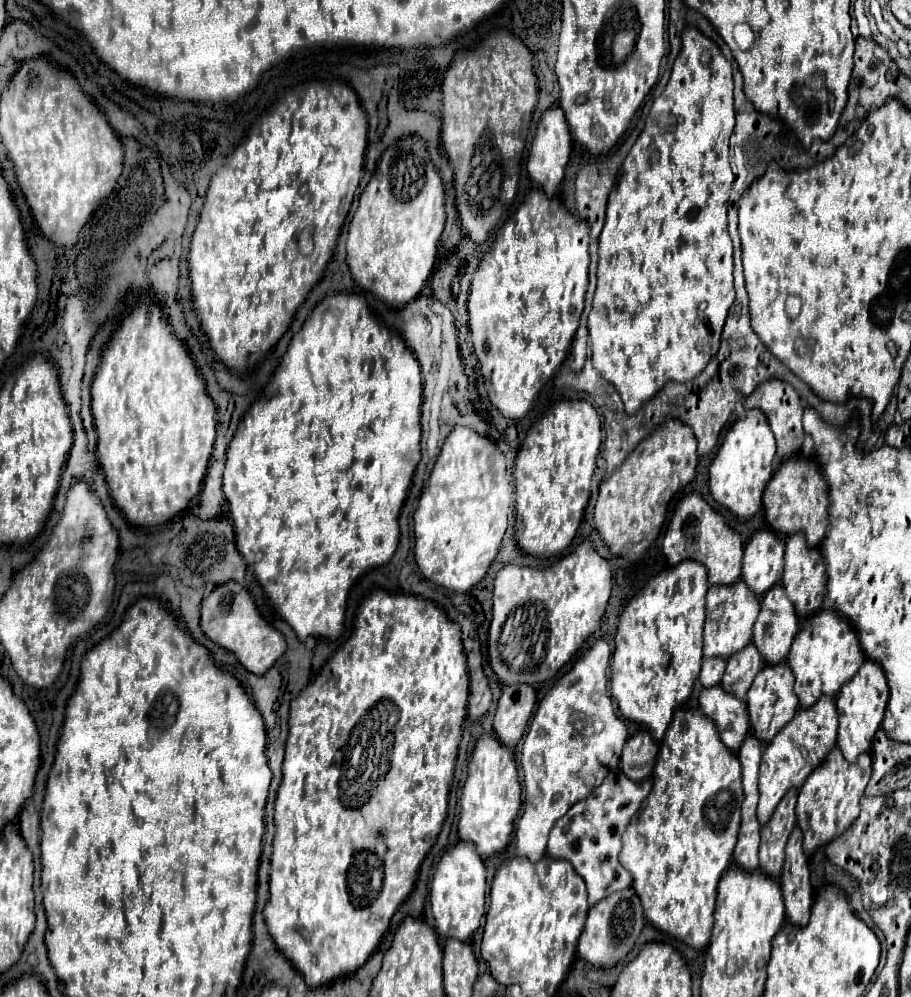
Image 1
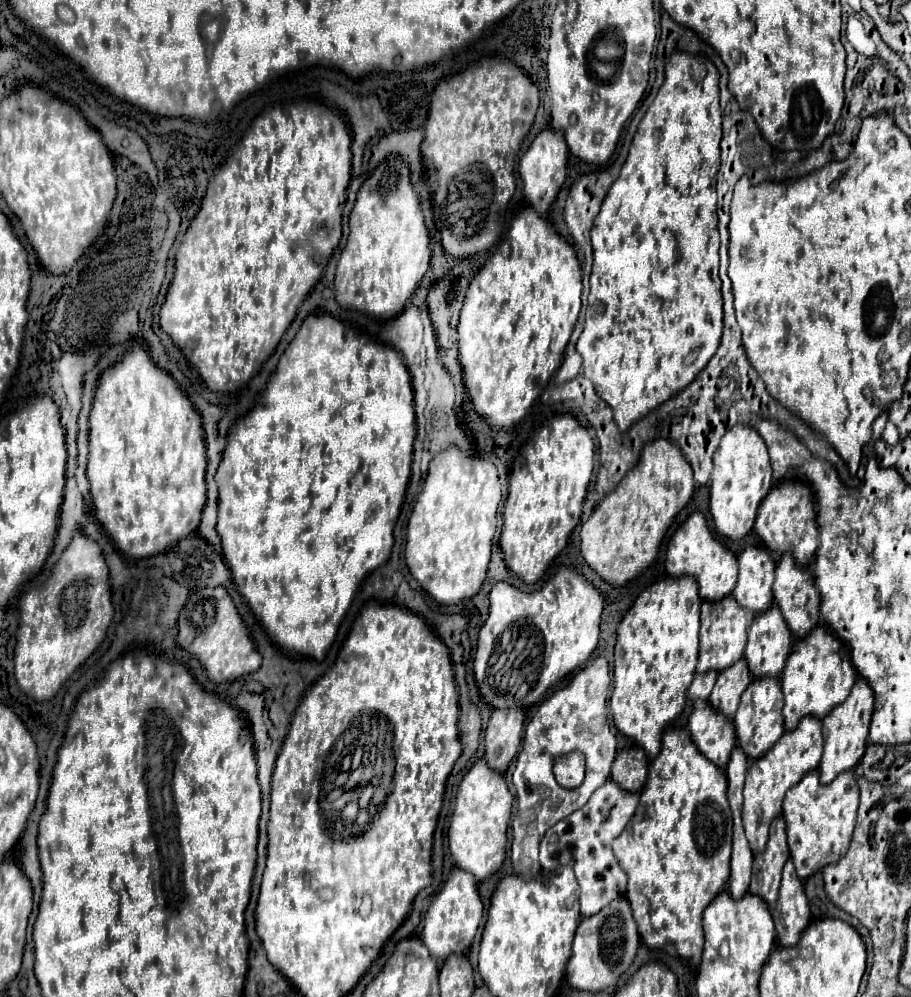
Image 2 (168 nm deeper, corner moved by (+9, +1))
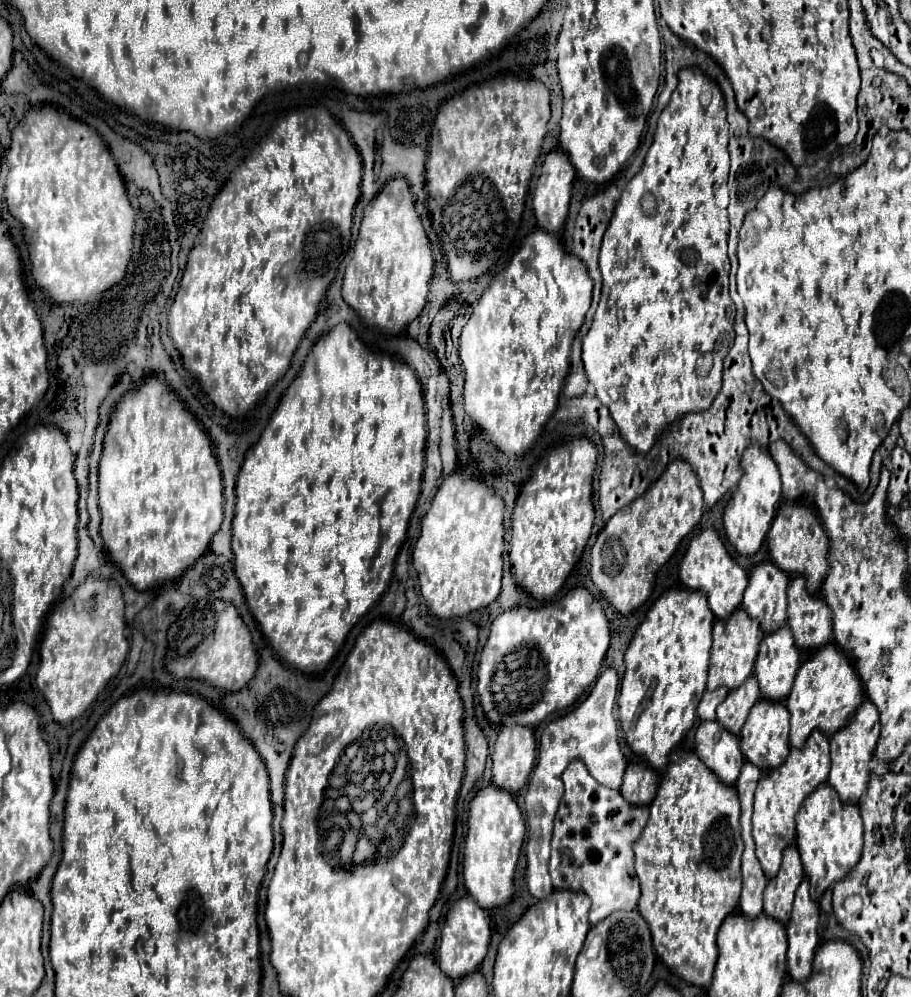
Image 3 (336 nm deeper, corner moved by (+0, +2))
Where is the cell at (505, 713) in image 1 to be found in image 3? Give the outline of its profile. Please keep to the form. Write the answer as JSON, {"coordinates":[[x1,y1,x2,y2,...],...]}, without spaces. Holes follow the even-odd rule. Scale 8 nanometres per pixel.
{"coordinates":[[529,727,501,729,493,749,493,785,509,793,521,791,535,765,535,737]]}

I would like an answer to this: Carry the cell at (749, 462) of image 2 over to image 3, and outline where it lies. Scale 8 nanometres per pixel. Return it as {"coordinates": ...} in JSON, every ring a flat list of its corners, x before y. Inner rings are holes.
{"coordinates":[[753,447,753,451,745,451,745,459,741,461,741,467,743,467,743,477,737,491,733,493,731,501,725,507,723,525,727,539,737,549,737,553,743,557,751,557,763,545,765,535,775,517,775,511,779,507,781,477,777,475,777,465,773,463,771,455,767,455,759,447]]}

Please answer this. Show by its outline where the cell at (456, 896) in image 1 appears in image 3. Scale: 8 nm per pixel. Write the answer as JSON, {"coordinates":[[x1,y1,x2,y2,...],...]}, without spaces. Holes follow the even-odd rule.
{"coordinates":[[469,895,459,899,451,907,451,911,447,915,447,921,443,925,439,953,437,953,441,971,449,979,453,979,453,981,461,981,465,975,471,975,483,963,483,959,487,955,487,949,489,949,489,939,491,939,491,919,489,919,489,913,485,909,477,907,473,897,469,897]]}

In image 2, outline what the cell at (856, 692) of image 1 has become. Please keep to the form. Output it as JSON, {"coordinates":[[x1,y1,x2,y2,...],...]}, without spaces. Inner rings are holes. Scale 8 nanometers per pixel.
{"coordinates":[[858,678,848,698,842,704,834,706,832,712,822,718,822,732,824,732,824,756,820,762,822,784,830,784,840,772,852,770,860,762,868,744,868,728,872,712,874,712,874,692,864,678]]}

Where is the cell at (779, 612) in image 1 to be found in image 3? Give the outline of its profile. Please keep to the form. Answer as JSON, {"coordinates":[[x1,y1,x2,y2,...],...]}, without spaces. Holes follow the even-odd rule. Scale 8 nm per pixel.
{"coordinates":[[781,627,773,631,773,635,767,635,761,641,753,671,759,681,761,697,773,703,785,701,793,689,799,665,799,651,793,647,793,635,789,635,789,627]]}

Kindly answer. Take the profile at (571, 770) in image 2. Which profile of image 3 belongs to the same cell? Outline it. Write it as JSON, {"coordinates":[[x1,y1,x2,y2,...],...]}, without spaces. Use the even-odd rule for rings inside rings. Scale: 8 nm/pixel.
{"coordinates":[[571,763,563,775,565,793,555,817,549,873,555,889,583,891,591,899,589,923,597,925,613,911,633,911,639,901,633,843,641,837,649,809,627,805,619,791,599,785,583,763]]}

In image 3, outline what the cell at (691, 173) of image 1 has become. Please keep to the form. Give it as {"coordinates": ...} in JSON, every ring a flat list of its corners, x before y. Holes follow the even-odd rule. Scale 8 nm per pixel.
{"coordinates":[[685,67,679,71,679,85,671,95,669,105,663,109,659,117,659,125,655,131,653,145,647,153,645,165,641,171,629,181,625,191,621,193,621,199,615,207,613,219,605,231,601,255,599,255,599,269,603,277,603,291,601,301,597,305,593,323,581,341,581,359,585,365,587,381,593,385,597,399,609,407,609,413,613,421,619,427,619,433,623,441,635,451,635,453,649,453,651,447,657,441,657,435,663,433,671,423,681,419,687,413,705,411,721,391,721,379,723,379,723,359,729,353,727,341,733,345,733,323,731,317,727,317,727,309,733,309,733,301,729,295,729,257,727,257,727,233,729,233,729,219,727,219,727,203,729,203,729,191,727,191,727,173,729,173,729,151,727,151,727,139,729,139,729,123,725,113,725,101,715,83,711,83,703,71,695,67]]}

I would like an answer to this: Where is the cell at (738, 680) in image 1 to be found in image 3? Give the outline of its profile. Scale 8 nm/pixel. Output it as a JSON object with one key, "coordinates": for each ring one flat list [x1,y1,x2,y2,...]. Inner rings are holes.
{"coordinates":[[751,675,737,691,729,691,727,699,717,707,717,721,729,733,739,735,741,727,747,721,751,707,759,699,761,699,761,695,759,695,759,687,757,687,757,679,753,679,753,675]]}

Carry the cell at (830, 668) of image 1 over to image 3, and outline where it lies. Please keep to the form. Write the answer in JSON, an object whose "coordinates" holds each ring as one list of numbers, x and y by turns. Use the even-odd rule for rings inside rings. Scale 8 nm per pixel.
{"coordinates":[[835,645,825,647,825,651,817,651,817,655,811,655,807,663,801,665,791,695,787,697,785,705,791,713,791,731,789,731,789,743,795,749,801,749,811,735,813,729,819,729,825,735,833,735,841,731,851,721,851,715,861,707,865,695,861,681,857,679,857,673,849,661,849,657,843,651,837,651]]}

